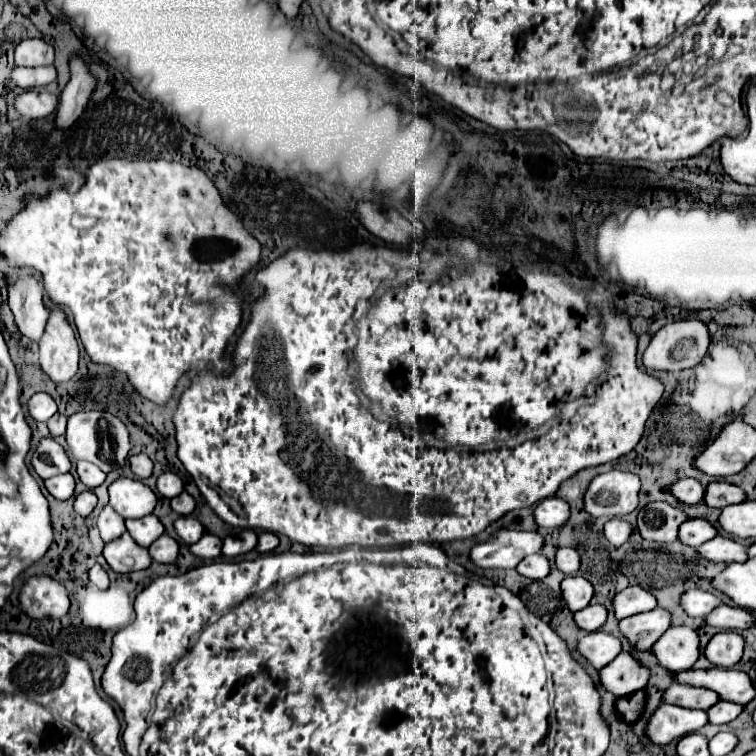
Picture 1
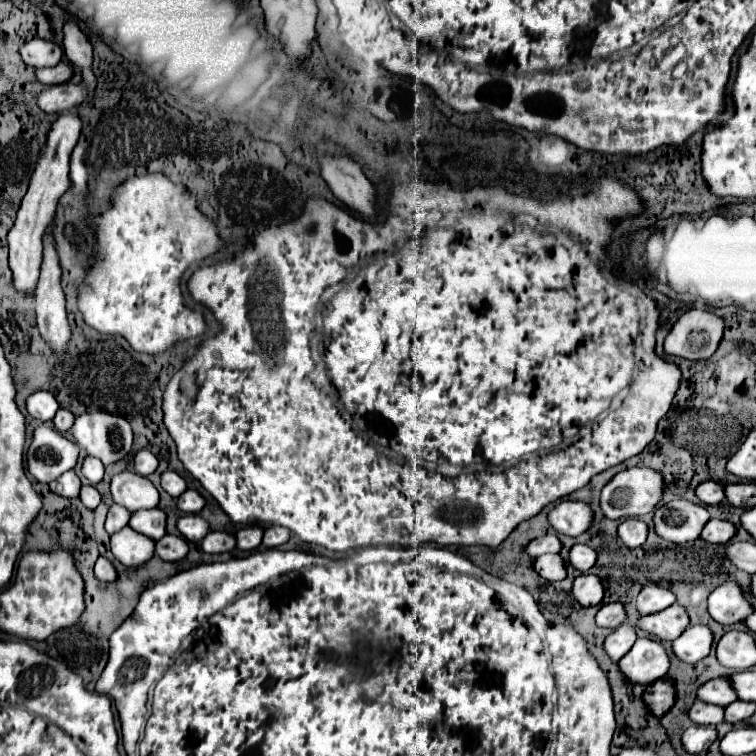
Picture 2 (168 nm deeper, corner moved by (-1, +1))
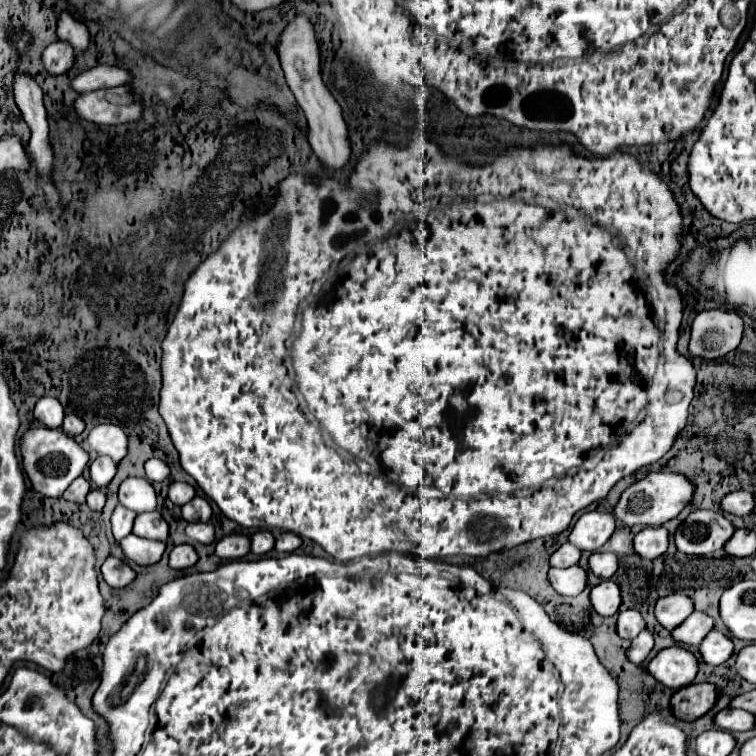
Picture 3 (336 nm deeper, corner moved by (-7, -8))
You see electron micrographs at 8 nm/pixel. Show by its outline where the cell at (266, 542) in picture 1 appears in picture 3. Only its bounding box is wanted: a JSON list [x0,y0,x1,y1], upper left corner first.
[276,533,302,553]

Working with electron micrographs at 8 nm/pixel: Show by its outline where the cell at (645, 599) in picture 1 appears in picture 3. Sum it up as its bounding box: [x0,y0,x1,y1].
[656,593,694,631]

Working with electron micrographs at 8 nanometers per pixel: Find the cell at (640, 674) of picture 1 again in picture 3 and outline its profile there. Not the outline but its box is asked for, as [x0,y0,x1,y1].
[648,645,698,689]

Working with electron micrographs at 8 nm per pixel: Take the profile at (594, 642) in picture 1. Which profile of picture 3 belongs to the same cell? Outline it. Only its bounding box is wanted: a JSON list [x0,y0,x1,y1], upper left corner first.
[628,629,654,665]

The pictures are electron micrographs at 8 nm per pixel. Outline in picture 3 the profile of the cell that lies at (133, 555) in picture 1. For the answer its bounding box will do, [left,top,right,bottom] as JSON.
[120,535,166,565]

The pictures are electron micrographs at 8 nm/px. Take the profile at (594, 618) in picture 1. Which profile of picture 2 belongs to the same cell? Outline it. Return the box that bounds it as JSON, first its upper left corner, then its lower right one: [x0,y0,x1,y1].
[596,602,624,628]

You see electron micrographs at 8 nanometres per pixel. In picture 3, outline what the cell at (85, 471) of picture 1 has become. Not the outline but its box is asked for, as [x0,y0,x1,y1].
[90,455,116,487]

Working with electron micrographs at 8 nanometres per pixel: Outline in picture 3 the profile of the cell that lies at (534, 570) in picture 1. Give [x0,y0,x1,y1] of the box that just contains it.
[548,565,588,597]

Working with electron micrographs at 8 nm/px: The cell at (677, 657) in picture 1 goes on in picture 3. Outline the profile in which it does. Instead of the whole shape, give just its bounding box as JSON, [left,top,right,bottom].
[700,631,734,665]

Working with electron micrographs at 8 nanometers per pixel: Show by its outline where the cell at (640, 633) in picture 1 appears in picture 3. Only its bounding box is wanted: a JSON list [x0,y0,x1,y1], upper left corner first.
[672,611,714,645]

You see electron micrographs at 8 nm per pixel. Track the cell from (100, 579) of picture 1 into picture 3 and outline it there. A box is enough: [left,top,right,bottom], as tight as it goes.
[102,555,136,587]

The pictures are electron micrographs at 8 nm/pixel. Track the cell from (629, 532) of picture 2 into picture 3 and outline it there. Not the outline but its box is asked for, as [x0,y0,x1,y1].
[634,527,668,559]

